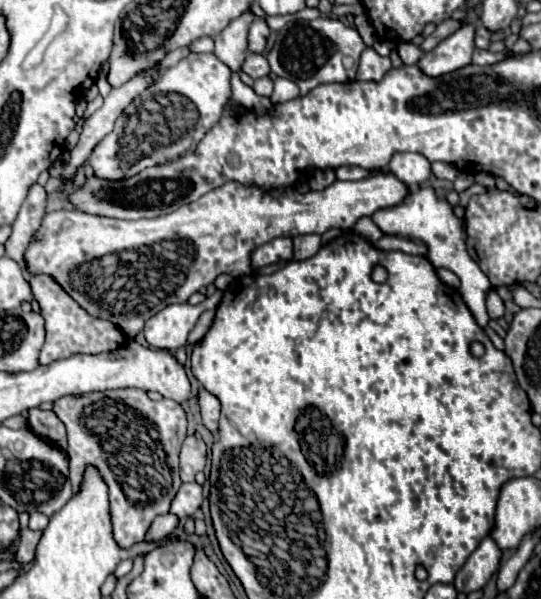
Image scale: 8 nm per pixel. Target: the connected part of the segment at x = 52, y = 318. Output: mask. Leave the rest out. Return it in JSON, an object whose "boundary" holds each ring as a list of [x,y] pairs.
{"boundary":[[[44,274],[30,276],[32,294],[40,304],[42,318],[46,322],[46,344],[40,352],[40,364],[50,364],[60,358],[70,358],[76,354],[102,354],[118,350],[126,338],[118,326],[112,322],[102,322],[98,318],[90,318],[52,278],[46,278]]]}

